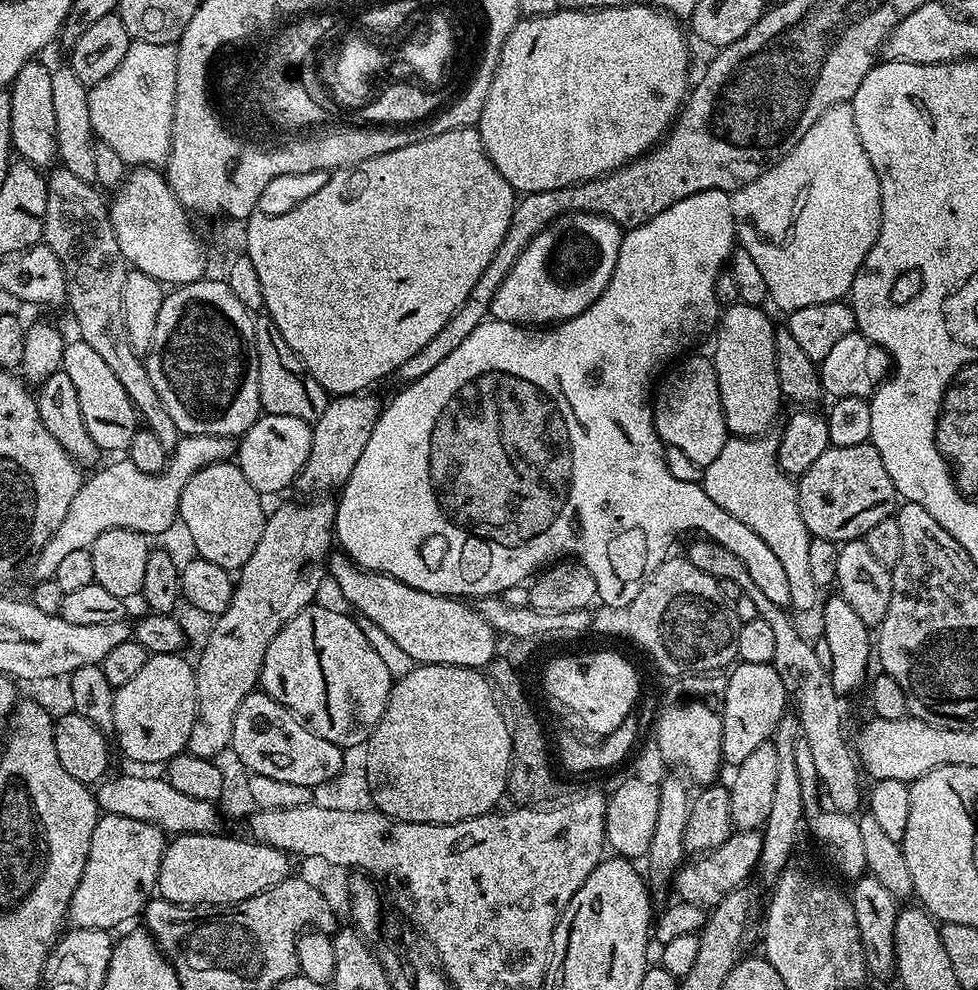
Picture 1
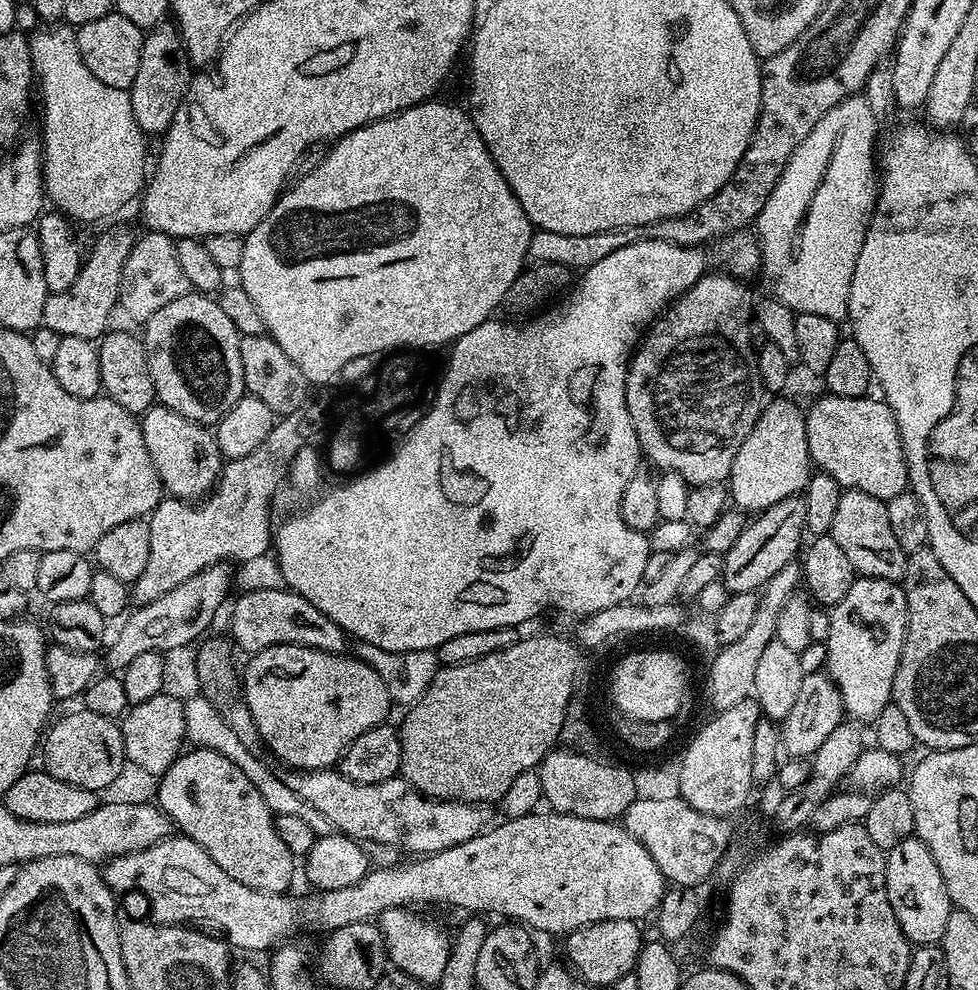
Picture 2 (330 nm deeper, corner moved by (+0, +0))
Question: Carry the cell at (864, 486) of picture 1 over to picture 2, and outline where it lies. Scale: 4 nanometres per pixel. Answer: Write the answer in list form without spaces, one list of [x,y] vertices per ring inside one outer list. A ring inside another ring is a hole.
[[[795,494],[774,502],[755,517],[756,521],[745,523],[742,534],[730,550],[722,556],[722,579],[729,593],[756,592],[767,585],[778,570],[793,563],[801,551],[800,539],[805,539],[806,502],[803,495]]]

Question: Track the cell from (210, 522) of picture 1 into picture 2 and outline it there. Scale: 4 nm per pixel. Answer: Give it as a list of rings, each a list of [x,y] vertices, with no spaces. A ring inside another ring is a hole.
[[[153,406],[139,421],[152,464],[160,476],[163,491],[177,501],[207,497],[222,475],[222,457],[215,435],[207,427],[193,424],[163,406]]]

